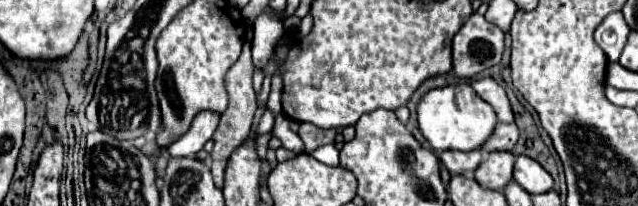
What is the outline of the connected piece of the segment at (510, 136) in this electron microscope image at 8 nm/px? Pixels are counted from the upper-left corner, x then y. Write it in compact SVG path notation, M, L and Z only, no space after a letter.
M498 122L494 134L484 144L484 150L488 150L488 152L512 150L514 144L518 142L518 136L520 136L520 130L518 130L516 124L502 124L502 122Z

